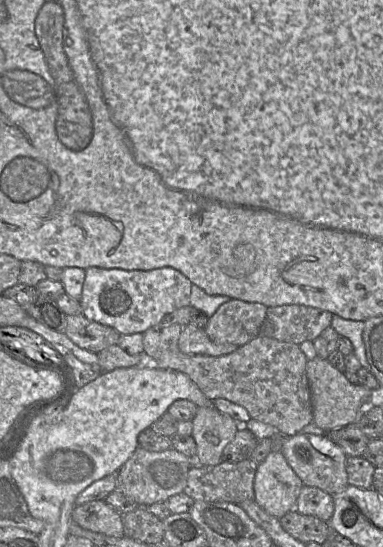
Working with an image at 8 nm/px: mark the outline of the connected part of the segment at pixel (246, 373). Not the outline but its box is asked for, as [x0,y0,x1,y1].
[143,324,312,436]

